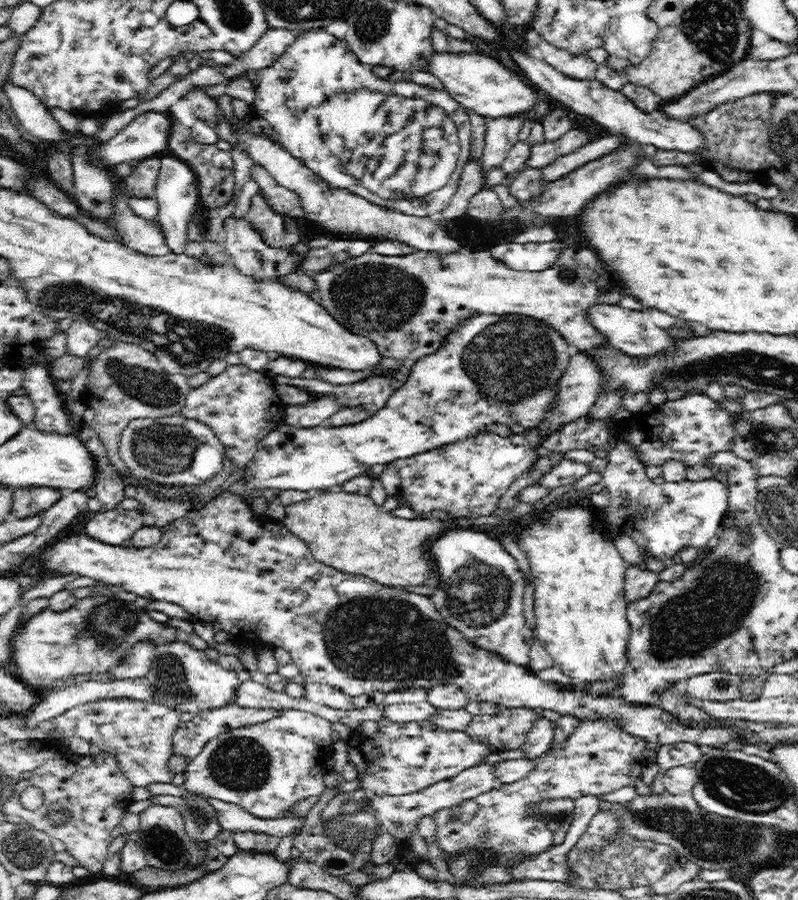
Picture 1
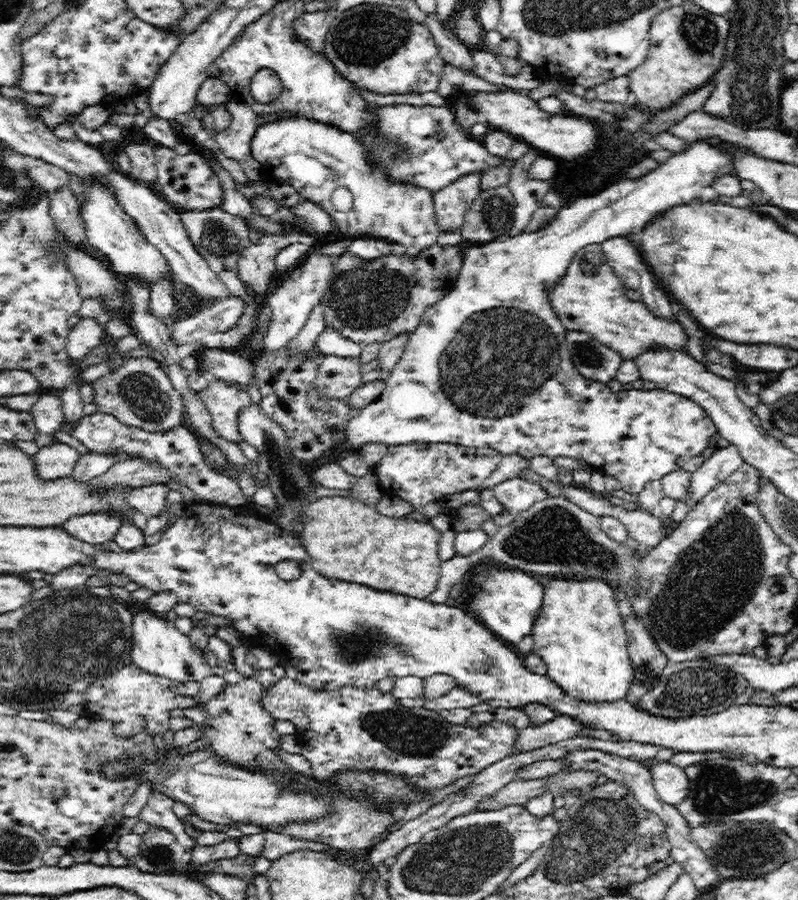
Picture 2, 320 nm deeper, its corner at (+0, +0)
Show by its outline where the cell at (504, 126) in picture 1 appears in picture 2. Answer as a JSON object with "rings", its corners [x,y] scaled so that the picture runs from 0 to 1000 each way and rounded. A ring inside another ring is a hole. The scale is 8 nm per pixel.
{"rings":[[[591,191],[543,216],[546,241],[551,257],[578,257],[584,236],[599,221],[604,211],[607,191]]]}

